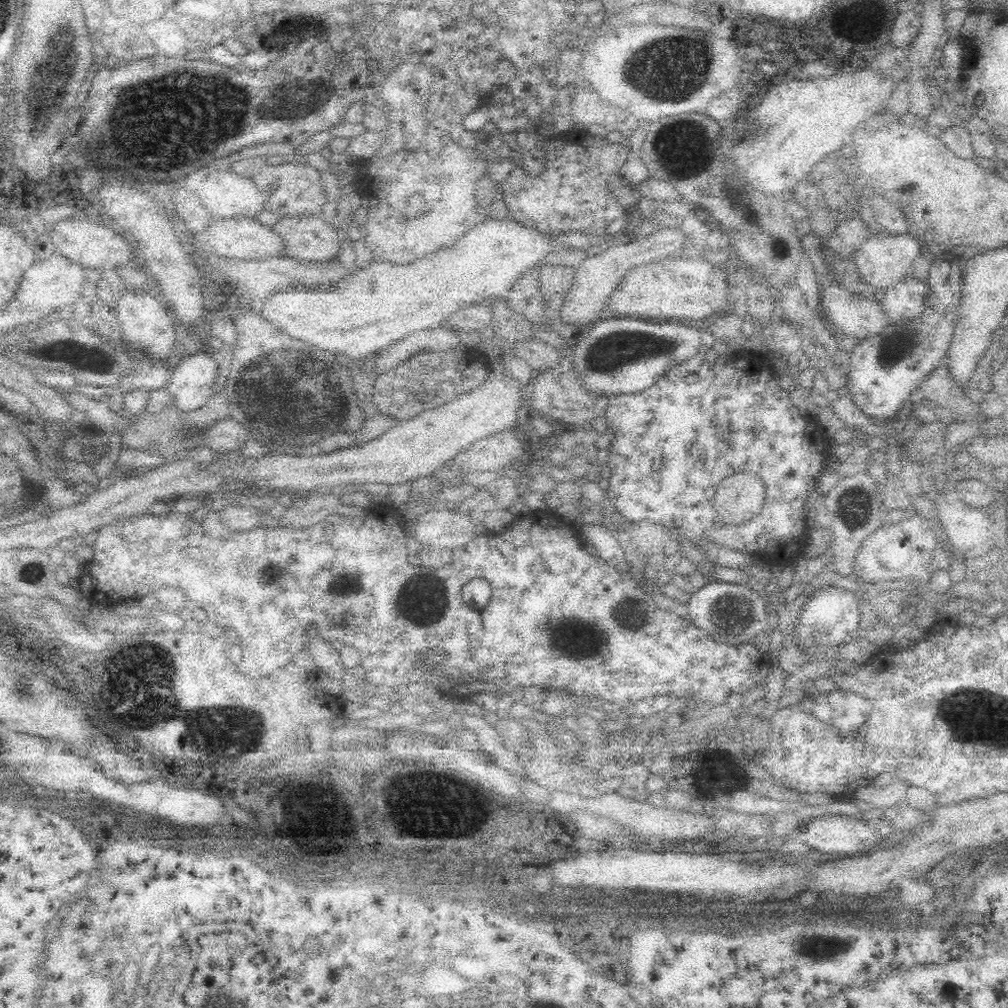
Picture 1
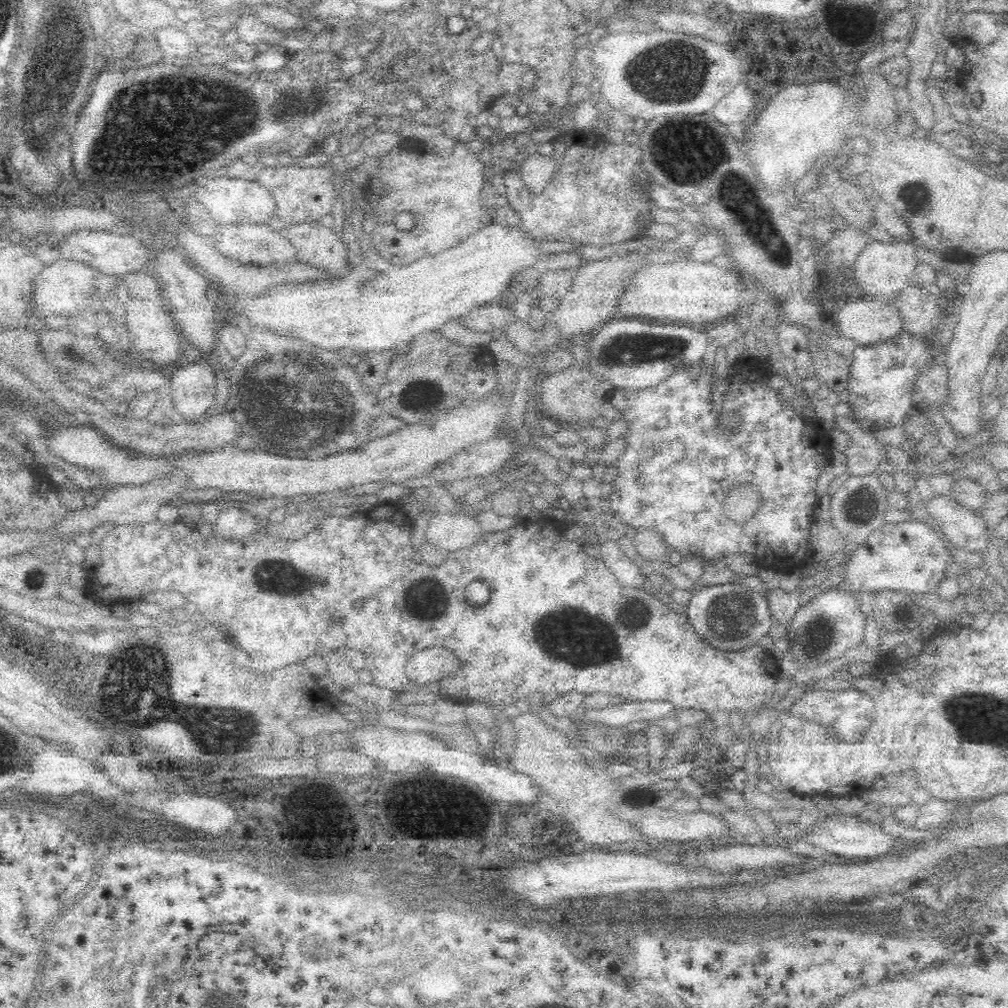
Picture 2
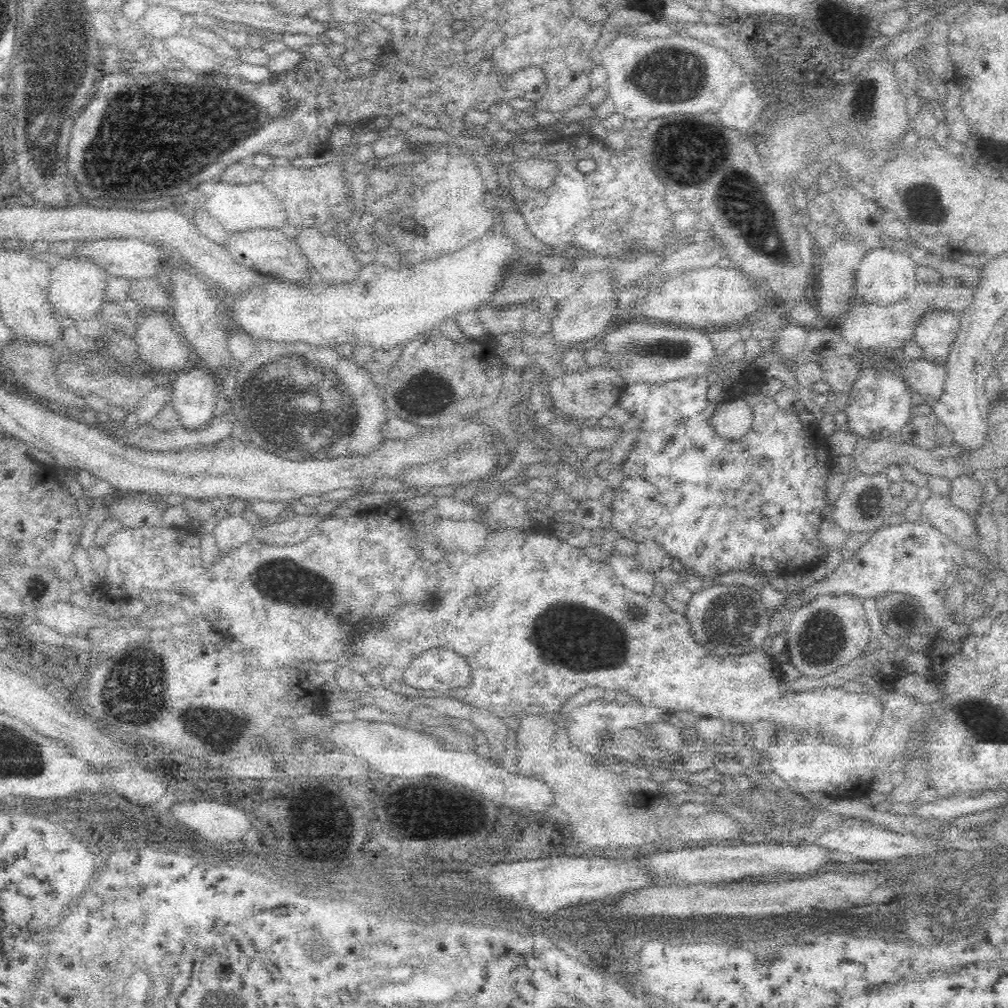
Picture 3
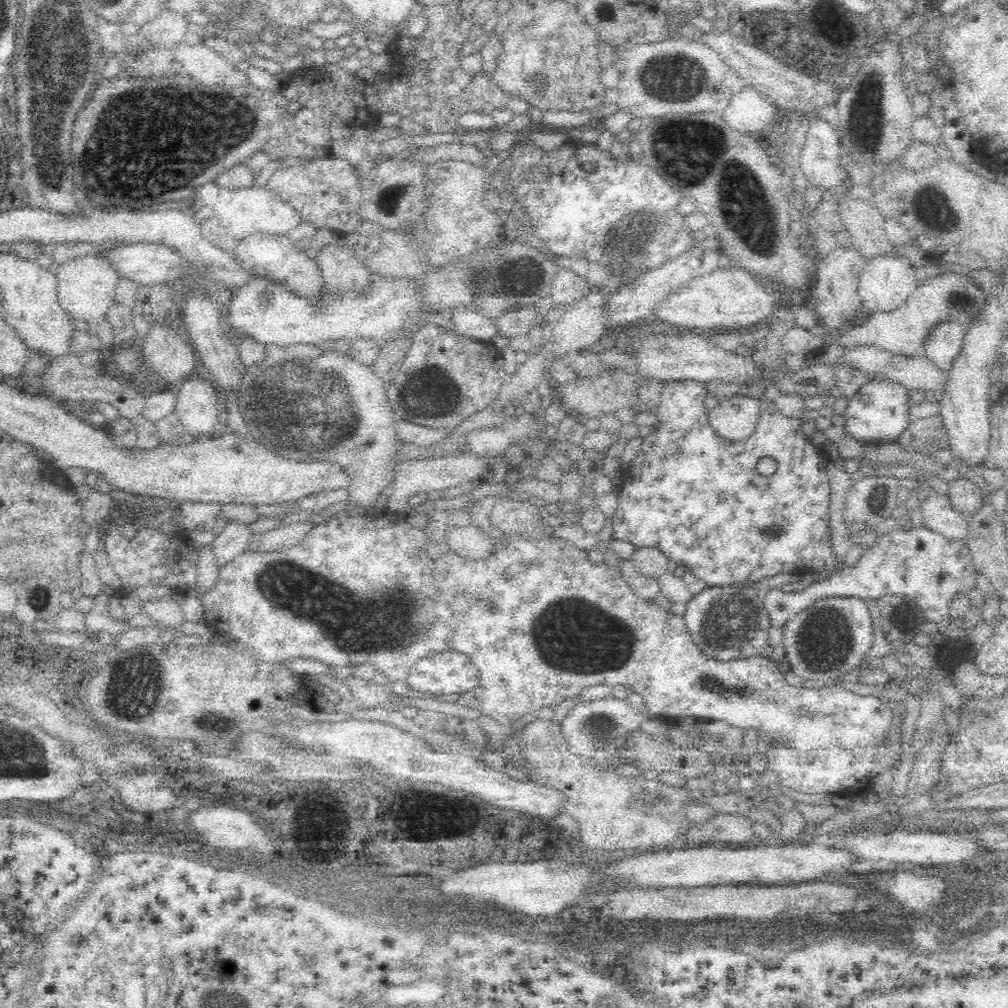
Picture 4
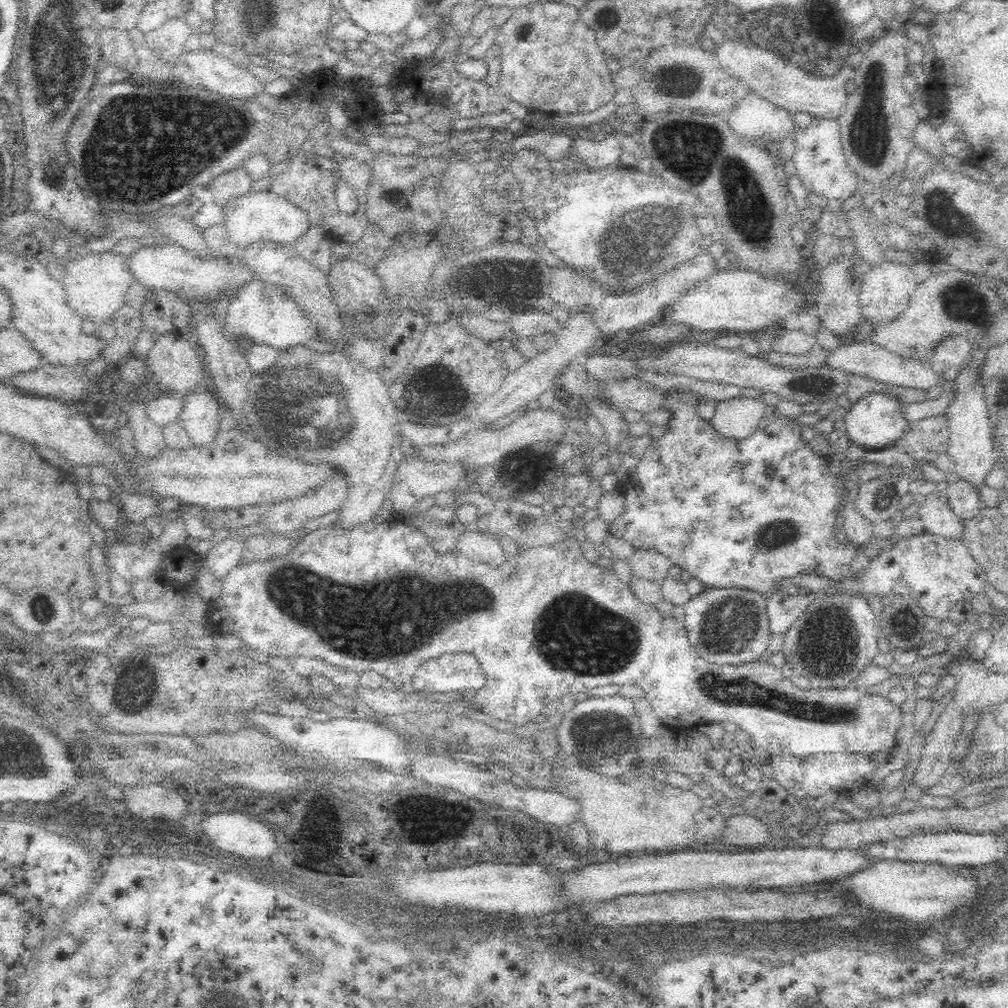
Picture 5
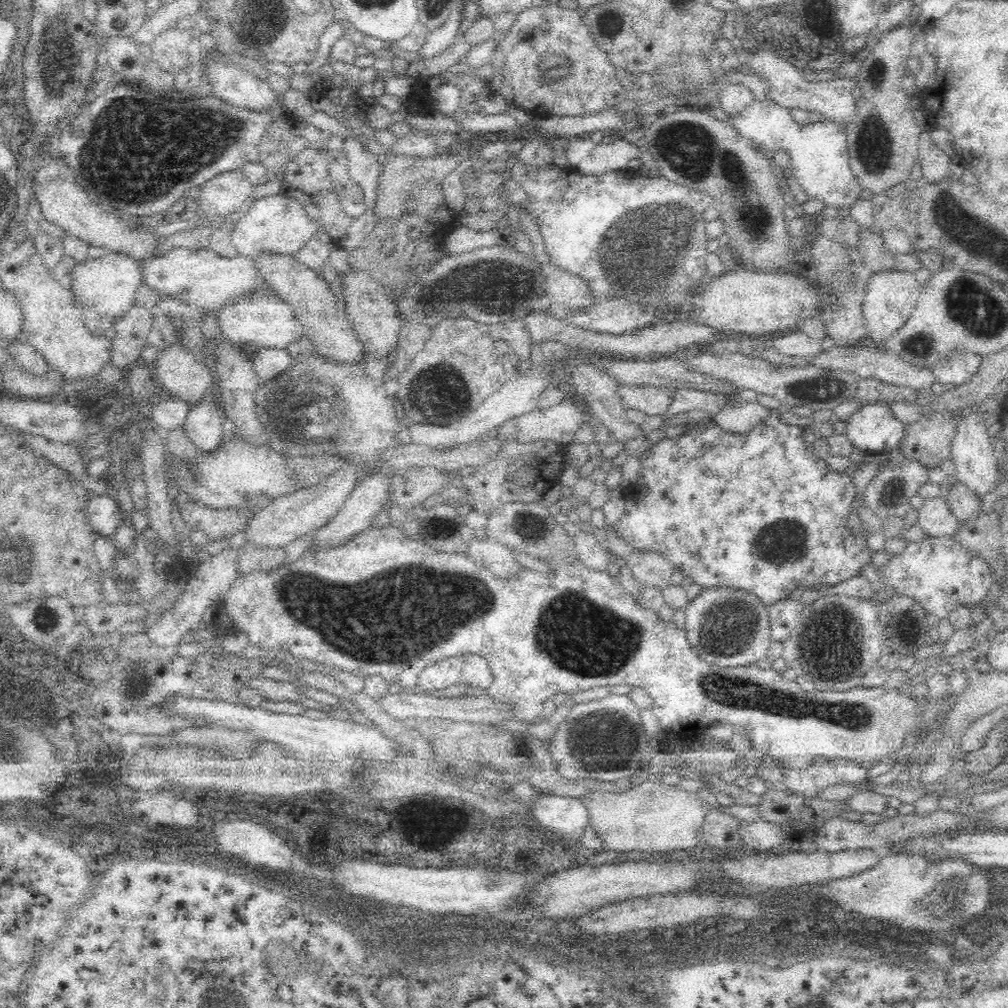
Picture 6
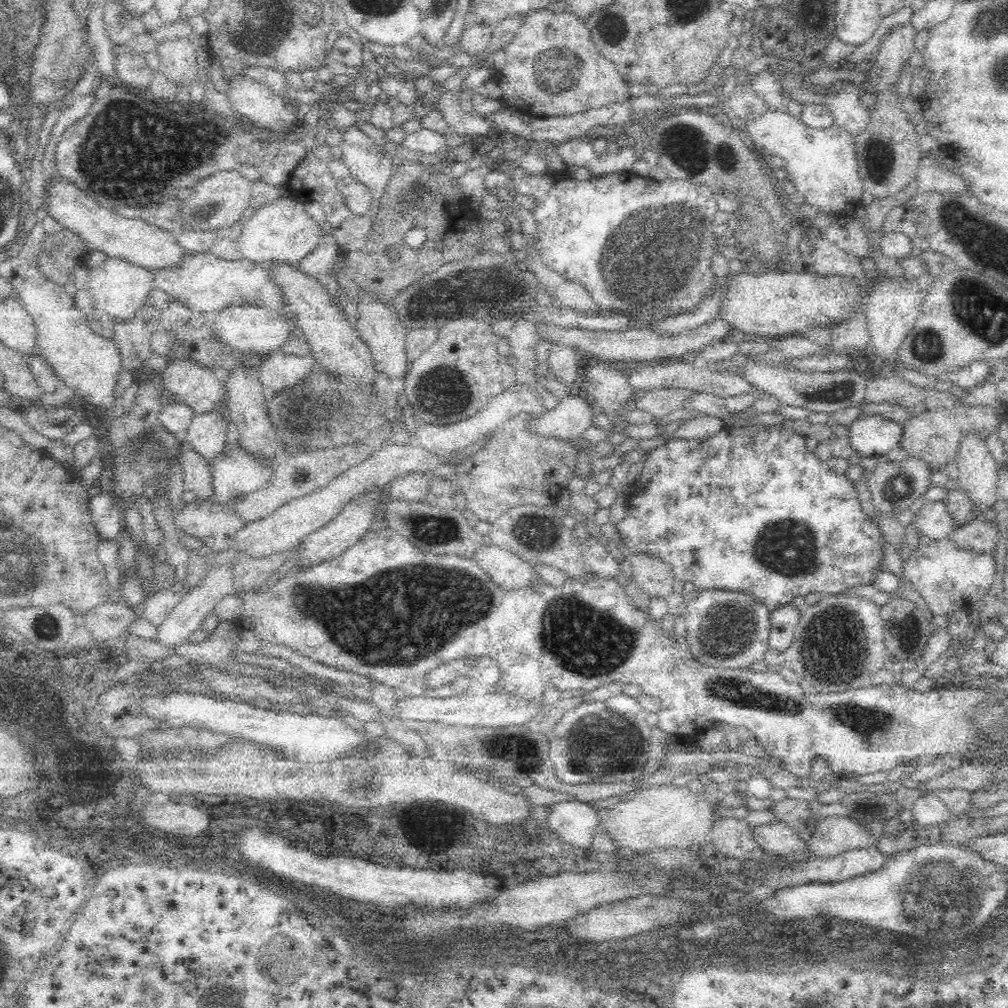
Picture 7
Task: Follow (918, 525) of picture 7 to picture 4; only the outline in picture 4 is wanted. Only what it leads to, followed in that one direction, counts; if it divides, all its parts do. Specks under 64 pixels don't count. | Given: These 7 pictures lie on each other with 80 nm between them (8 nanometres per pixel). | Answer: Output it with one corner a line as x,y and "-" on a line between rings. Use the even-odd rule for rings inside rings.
926,492
920,502
921,520
924,526
948,540
968,538
968,515
954,510
948,494

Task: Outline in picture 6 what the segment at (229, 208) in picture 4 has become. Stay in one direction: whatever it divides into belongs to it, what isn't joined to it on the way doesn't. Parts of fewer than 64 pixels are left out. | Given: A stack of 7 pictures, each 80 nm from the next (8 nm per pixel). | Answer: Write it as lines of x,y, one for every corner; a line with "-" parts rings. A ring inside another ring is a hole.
266,196
258,198
242,210
242,218
236,217
236,224
232,230
232,244
242,256
252,256
252,252
260,252
260,248
276,248
276,252
295,254
302,248
312,235
317,231
319,225
311,209
307,209
296,200
290,200
286,196

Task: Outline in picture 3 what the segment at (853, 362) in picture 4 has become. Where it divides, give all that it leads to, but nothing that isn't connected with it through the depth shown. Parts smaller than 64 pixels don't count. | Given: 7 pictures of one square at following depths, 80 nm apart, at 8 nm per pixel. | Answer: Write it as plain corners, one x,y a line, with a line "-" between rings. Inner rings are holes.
924,358
912,363
900,363
899,368
914,394
923,396
930,403
937,402
942,396
947,377
945,365

